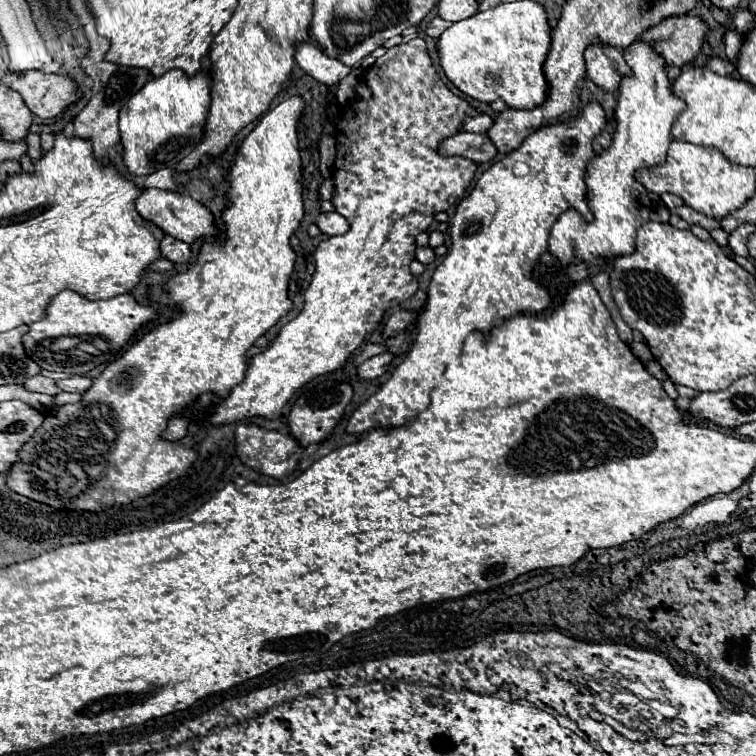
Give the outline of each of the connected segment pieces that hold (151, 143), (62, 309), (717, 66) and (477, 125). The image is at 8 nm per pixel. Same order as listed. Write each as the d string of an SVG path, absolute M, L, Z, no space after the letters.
M170 70L160 78L148 80L146 86L128 100L124 110L120 110L120 136L126 168L136 176L146 176L160 168L174 168L186 158L204 138L212 102L210 90L210 72L188 78L182 70Z
M62 290L46 308L46 316L40 322L30 324L30 332L24 336L24 348L28 350L28 356L36 360L36 364L44 370L50 372L60 372L60 374L88 374L100 364L108 364L120 350L122 346L148 322L156 320L158 310L154 306L142 306L138 304L130 294L114 296L108 300L88 300L82 294L74 290Z
M710 58L708 68L710 68L712 72L716 72L716 74L736 74L736 68L734 68L730 62L720 60L720 58Z
M478 114L478 116L472 116L472 118L464 120L464 130L466 132L488 132L492 128L492 124L494 124L492 116Z

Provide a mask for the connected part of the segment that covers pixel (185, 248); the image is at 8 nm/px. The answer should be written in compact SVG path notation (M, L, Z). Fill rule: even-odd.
M164 236L162 244L160 244L160 250L162 250L162 256L172 260L172 262L188 262L190 256L192 256L190 244L186 244L182 240L176 240L174 236Z

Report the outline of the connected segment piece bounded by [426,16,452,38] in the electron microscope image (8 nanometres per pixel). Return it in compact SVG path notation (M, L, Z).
M436 16L430 24L428 24L428 28L426 28L426 34L428 36L432 36L432 38L440 38L440 34L446 30L446 28L450 28L452 26L452 22L448 22L448 20L442 20L440 16Z

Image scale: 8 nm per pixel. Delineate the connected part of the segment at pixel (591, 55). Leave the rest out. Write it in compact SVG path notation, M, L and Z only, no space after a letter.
M592 44L584 52L584 58L588 68L588 78L606 92L616 92L620 86L620 78L630 74L620 48Z

